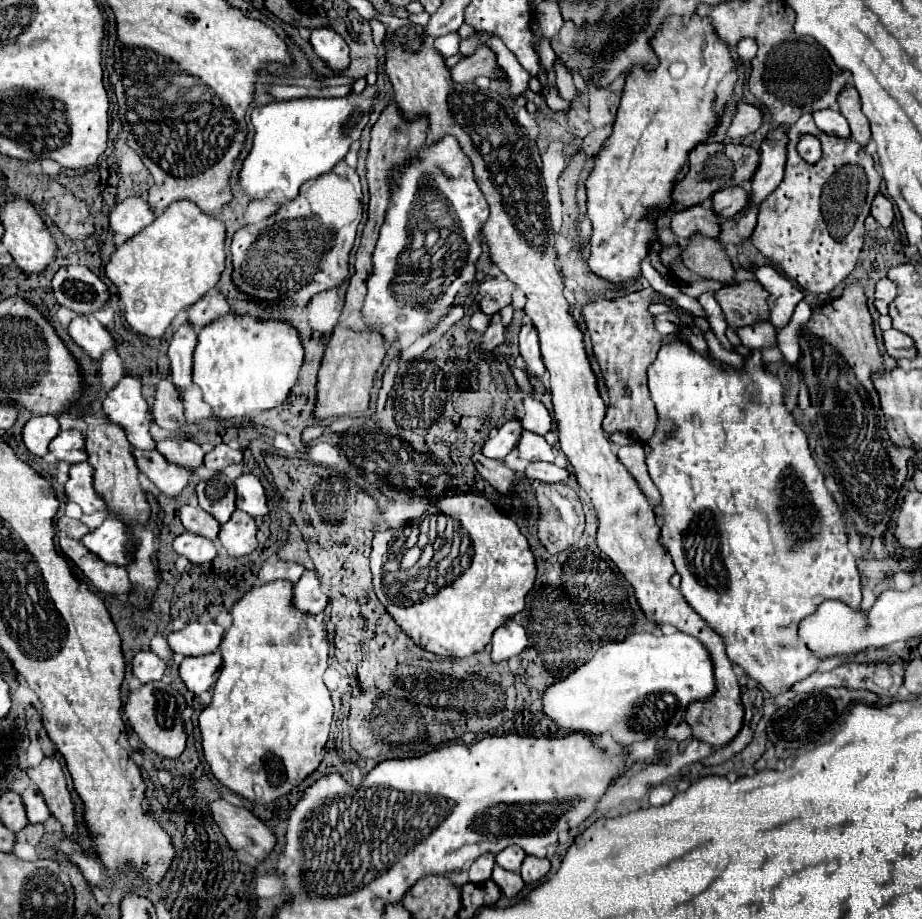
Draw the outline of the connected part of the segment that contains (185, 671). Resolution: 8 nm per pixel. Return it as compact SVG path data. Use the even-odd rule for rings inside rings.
M212 652L206 656L188 656L180 664L180 678L188 686L190 692L202 694L214 686L222 668L220 652Z

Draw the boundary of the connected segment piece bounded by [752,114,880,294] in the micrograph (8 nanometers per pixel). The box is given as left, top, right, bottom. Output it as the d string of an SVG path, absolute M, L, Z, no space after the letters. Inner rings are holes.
M804 114L796 124L790 126L790 144L788 144L788 162L782 184L758 206L758 224L752 232L754 246L770 258L786 276L790 276L798 286L812 294L830 294L846 276L854 270L862 244L864 244L864 220L870 214L874 196L878 194L880 176L874 170L872 156L854 140L842 140L836 136L826 136L816 128L812 114ZM812 132L822 144L822 158L816 164L804 162L798 154L796 144L800 136Z

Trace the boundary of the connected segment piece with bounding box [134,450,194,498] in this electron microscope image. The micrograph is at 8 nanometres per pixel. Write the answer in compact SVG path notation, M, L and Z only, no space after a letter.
M134 450L134 458L138 464L138 470L144 472L162 494L174 498L178 496L190 482L190 476L194 474L192 470L168 462L158 450Z

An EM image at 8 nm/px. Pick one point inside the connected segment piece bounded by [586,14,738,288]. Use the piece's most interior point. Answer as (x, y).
(665, 112)

